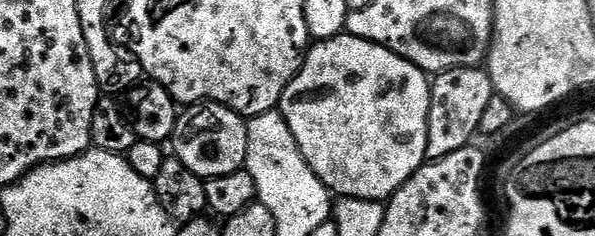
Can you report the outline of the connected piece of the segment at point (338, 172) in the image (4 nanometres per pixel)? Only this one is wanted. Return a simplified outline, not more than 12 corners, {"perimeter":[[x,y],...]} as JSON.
{"perimeter":[[315,41],[277,109],[336,198],[427,161],[428,74]]}

